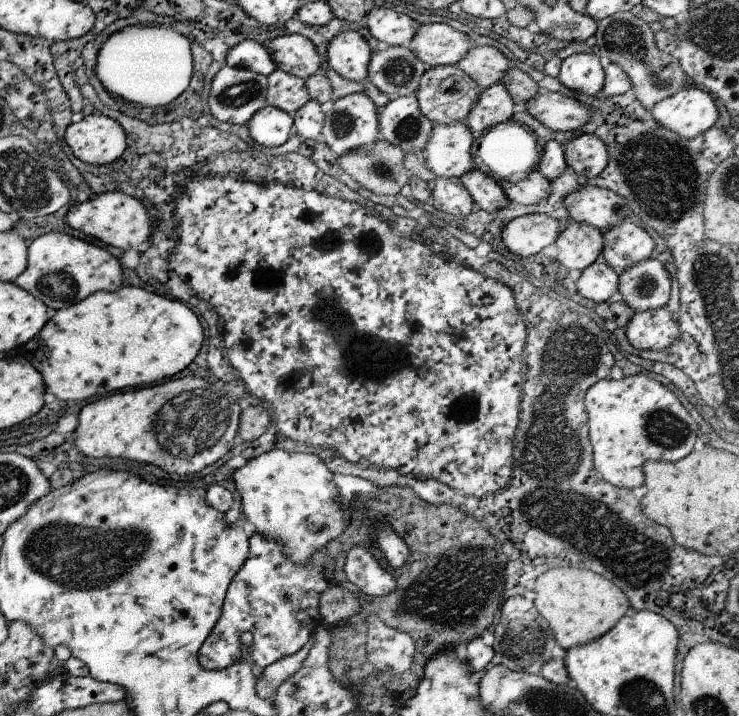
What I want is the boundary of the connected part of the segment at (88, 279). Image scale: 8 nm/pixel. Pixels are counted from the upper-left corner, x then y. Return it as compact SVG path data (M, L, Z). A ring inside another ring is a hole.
M62 232L38 236L29 246L29 264L14 284L33 293L51 311L79 303L98 291L114 292L122 284L122 268L108 250Z

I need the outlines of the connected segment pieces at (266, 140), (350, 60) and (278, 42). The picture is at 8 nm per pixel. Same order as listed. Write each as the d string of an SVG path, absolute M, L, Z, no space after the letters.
M267 104L252 115L246 126L258 144L280 146L294 134L293 124L290 113Z
M357 30L335 34L327 46L328 64L342 78L366 81L371 50Z
M282 33L264 43L278 69L301 79L308 79L322 60L310 39L298 33Z

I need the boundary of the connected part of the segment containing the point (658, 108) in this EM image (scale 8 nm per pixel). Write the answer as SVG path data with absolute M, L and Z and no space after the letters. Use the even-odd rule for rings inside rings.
M692 85L685 86L676 95L656 103L651 108L652 118L662 127L680 135L684 139L695 139L718 120L718 108L709 92Z

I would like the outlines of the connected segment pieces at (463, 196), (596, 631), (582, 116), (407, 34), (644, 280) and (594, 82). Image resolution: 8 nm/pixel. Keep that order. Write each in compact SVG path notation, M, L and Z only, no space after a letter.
M436 177L432 184L432 204L438 210L454 216L468 216L474 208L474 201L460 178Z
M554 568L535 582L535 607L553 630L556 642L565 650L585 645L604 636L628 612L629 600L610 580L601 574L578 568Z
M541 90L528 100L525 110L552 130L578 130L589 121L589 107L575 98L562 96L556 91Z
M375 6L365 14L363 25L380 42L385 41L389 46L408 46L421 24L391 8Z
M647 258L619 272L617 292L636 313L664 306L672 286L662 260Z
M576 53L561 62L558 80L574 92L594 96L603 89L605 72L600 65L600 56L591 53Z

